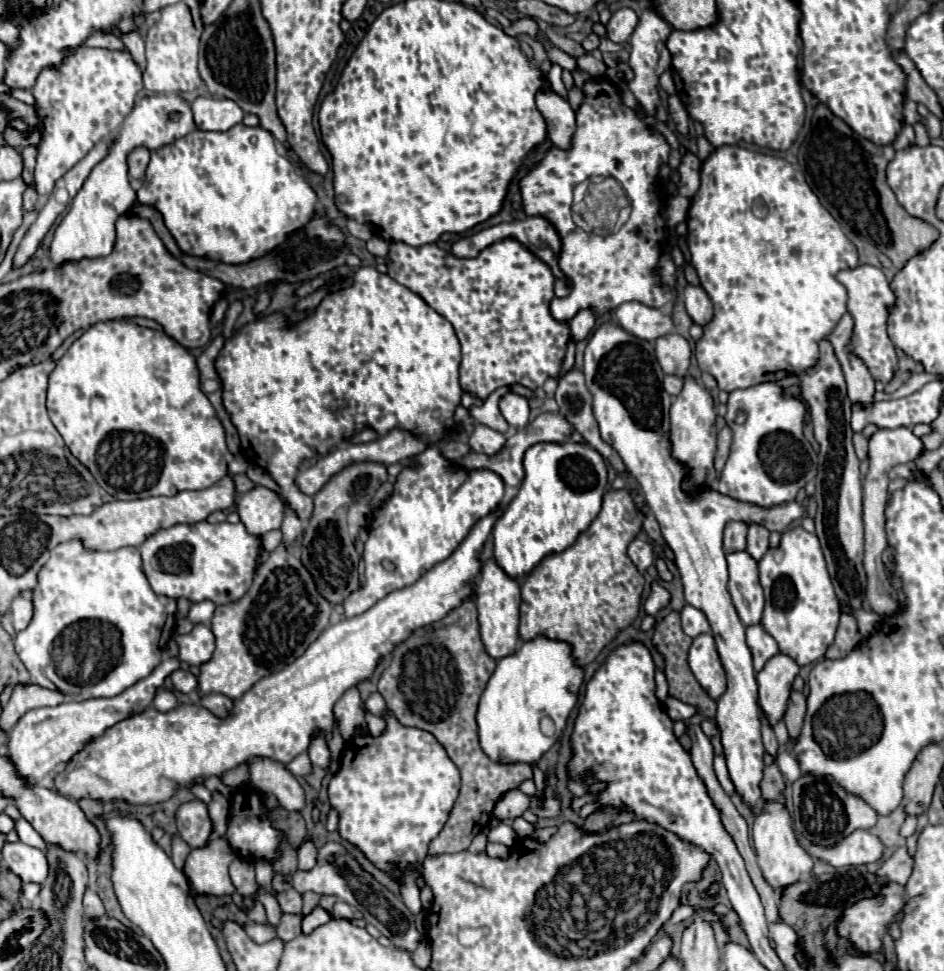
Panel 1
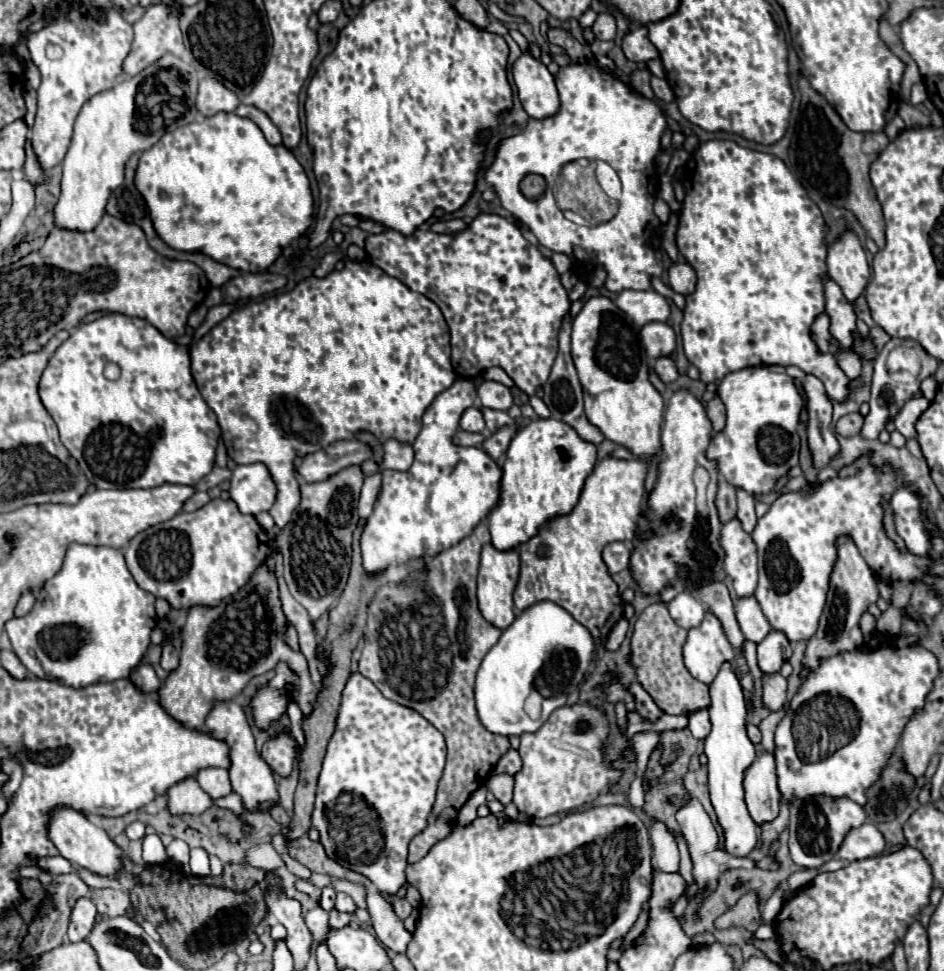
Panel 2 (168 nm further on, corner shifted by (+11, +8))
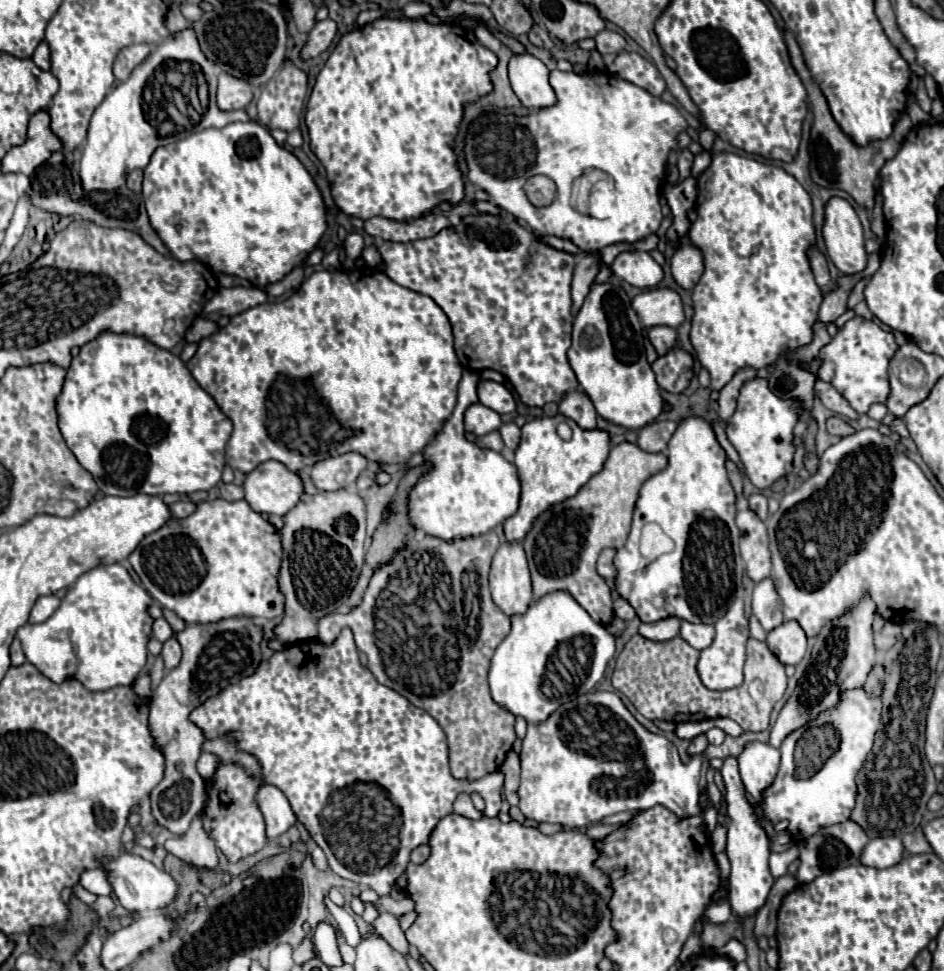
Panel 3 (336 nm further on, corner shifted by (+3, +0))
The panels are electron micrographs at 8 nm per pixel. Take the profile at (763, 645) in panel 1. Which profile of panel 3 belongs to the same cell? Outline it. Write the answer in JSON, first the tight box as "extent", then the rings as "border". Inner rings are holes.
{"extent":[753,578,783,632],"border":[[[771,578],[761,580],[753,590],[753,614],[759,618],[765,632],[771,632],[775,626],[783,624],[783,606],[775,584]]]}

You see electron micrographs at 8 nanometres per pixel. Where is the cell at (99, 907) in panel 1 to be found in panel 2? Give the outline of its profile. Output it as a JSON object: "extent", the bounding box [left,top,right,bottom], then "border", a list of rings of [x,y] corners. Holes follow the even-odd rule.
{"extent":[69,898,97,942],"border":[[[79,898],[77,904],[71,910],[71,922],[69,922],[69,940],[79,942],[85,940],[85,936],[91,932],[97,918],[97,908],[91,902],[91,898]]]}

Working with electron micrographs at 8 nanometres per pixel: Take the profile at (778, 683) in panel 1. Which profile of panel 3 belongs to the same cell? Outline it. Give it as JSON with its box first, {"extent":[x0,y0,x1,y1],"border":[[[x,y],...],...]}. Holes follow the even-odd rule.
{"extent":[767,620,807,664],"border":[[[787,620],[767,634],[767,644],[783,664],[799,664],[807,650],[807,636],[799,622]]]}

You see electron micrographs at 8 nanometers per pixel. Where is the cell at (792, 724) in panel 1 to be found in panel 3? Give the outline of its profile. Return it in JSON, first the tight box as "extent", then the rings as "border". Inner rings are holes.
{"extent":[613,634,787,732],"border":[[[635,634],[617,656],[617,664],[613,670],[613,688],[623,692],[631,704],[649,720],[669,720],[669,722],[701,722],[711,718],[731,718],[743,730],[761,732],[769,726],[771,708],[787,688],[785,664],[777,660],[777,656],[769,650],[767,642],[751,638],[747,642],[747,662],[745,662],[745,680],[741,686],[713,692],[703,686],[697,674],[699,652],[689,648],[681,636],[665,642],[653,644],[643,636]]]}

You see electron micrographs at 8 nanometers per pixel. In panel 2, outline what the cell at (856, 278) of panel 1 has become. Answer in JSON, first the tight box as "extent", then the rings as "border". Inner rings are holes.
{"extent":[827,232,871,304],"border":[[[845,232],[839,242],[829,246],[827,274],[839,284],[849,304],[853,304],[865,292],[871,270],[865,250],[853,232]]]}

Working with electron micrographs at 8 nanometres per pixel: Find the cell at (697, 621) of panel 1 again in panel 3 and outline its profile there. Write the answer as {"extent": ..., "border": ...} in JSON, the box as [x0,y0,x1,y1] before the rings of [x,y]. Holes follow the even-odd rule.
{"extent":[681,622,715,650],"border":[[[681,622],[681,638],[695,650],[705,650],[715,638],[715,628],[709,624]]]}

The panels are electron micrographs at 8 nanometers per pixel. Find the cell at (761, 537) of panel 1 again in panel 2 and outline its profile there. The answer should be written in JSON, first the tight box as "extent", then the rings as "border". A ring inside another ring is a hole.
{"extent":[737,490,757,534],"border":[[[737,490],[737,504],[739,504],[739,510],[737,510],[737,520],[741,522],[743,530],[747,534],[753,532],[755,524],[757,524],[757,518],[755,518],[755,500],[749,492],[741,492]]]}

